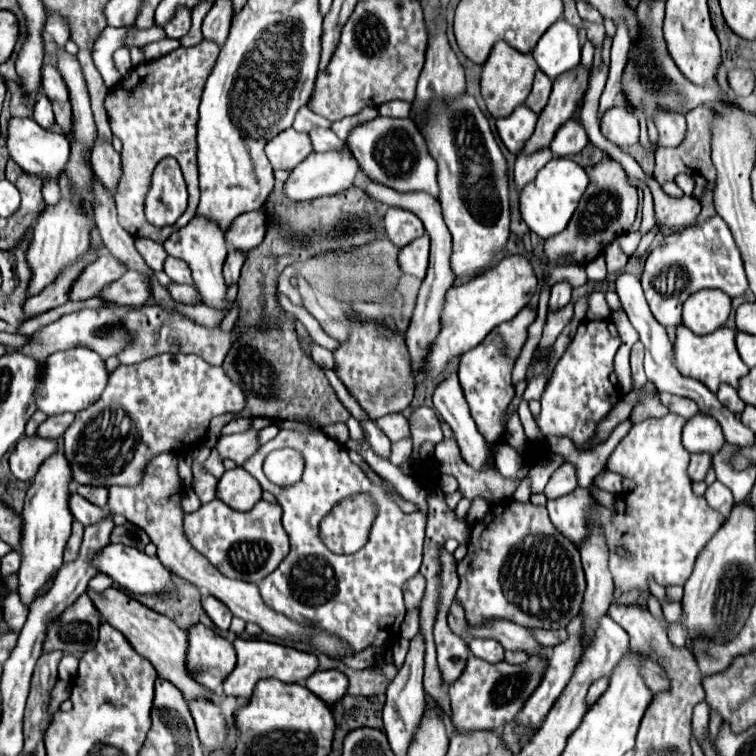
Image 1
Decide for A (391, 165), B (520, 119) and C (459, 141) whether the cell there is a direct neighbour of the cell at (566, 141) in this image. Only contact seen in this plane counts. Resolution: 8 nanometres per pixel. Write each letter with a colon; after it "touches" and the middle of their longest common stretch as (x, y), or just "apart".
A: apart
B: apart
C: apart

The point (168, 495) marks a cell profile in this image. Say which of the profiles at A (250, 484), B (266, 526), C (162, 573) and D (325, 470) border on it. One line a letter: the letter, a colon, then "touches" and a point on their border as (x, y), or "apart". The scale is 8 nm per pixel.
A: apart
B: touches (209, 561)
C: touches (163, 565)
D: touches (303, 623)

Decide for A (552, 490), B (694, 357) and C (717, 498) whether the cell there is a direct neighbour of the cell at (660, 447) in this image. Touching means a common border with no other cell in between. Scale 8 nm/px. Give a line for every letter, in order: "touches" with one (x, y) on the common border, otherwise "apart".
A: touches (564, 494)
B: apart
C: touches (713, 508)

